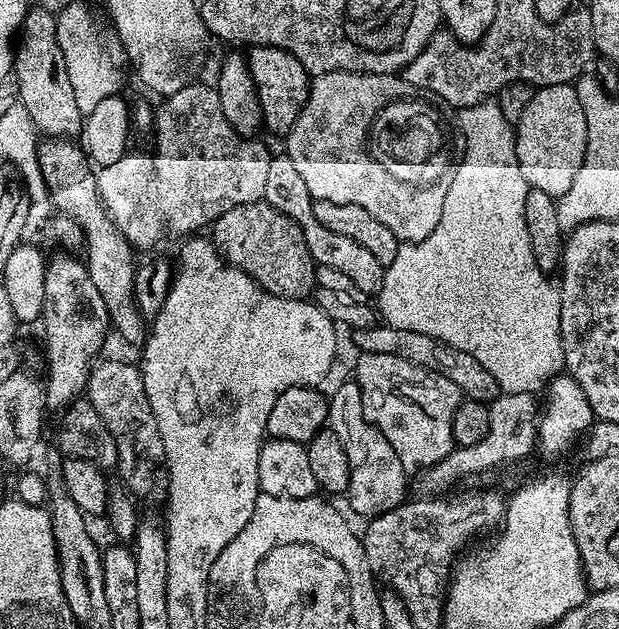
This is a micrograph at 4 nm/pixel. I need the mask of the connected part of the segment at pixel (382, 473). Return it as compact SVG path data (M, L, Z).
M349 378L346 384L339 385L331 392L327 428L335 434L335 438L339 438L339 442L343 442L343 450L347 453L347 462L351 470L347 499L359 515L372 518L406 503L407 474L403 470L403 462L399 462L395 446L391 446L391 442L387 442L381 431L365 417L363 394L356 379Z

